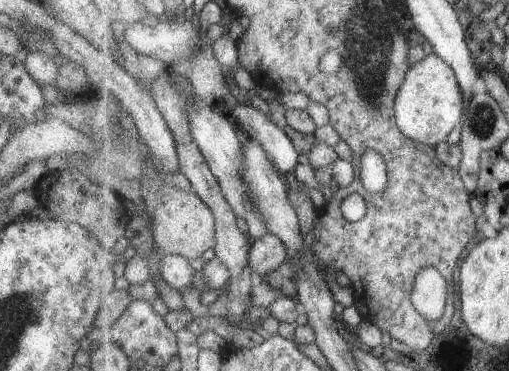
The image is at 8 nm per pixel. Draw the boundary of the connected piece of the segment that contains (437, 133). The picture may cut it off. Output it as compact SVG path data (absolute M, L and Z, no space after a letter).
M431 53L412 65L396 98L400 129L413 140L438 147L464 116L464 96L455 69L441 55Z

